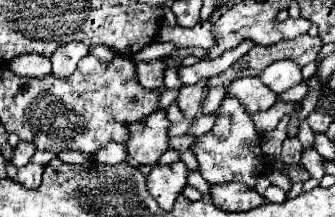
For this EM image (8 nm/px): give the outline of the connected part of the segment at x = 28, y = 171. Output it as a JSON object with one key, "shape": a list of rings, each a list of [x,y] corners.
{"shape":[[[30,163],[30,165],[24,165],[22,169],[18,169],[16,173],[16,181],[22,183],[24,187],[38,187],[40,181],[42,181],[42,173],[44,173],[44,165],[36,165],[36,163]]]}

